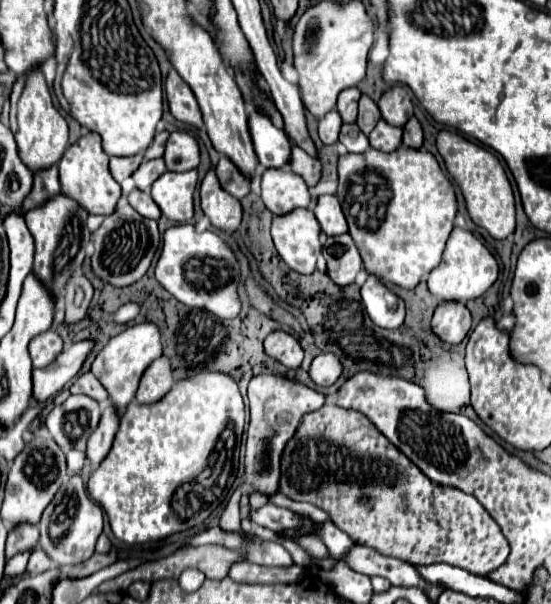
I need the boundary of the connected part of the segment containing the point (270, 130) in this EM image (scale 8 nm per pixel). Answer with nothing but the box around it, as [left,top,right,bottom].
[249,113,291,169]

